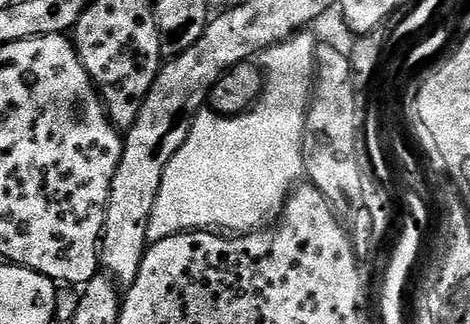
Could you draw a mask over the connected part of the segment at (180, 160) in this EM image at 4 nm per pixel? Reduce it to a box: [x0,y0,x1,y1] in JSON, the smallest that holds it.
[149,32,318,243]

